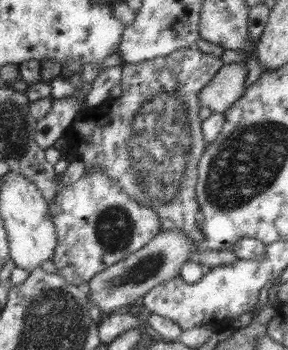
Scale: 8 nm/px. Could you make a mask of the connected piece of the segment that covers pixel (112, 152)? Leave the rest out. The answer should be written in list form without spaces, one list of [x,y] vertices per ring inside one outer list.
[[[196,47],[175,50],[175,52],[171,52],[171,54],[167,56],[159,56],[147,61],[122,65],[120,66],[121,90],[119,96],[115,99],[106,99],[101,105],[99,105],[99,107],[85,108],[77,115],[74,122],[71,122],[71,128],[67,130],[67,134],[65,134],[63,138],[66,140],[66,150],[70,152],[67,156],[67,160],[71,162],[83,161],[84,168],[87,172],[91,172],[91,170],[99,170],[99,174],[106,175],[107,180],[113,182],[113,184],[115,184],[115,186],[123,191],[128,197],[131,197],[138,203],[154,210],[154,213],[157,215],[160,222],[160,230],[177,229],[178,231],[184,232],[194,242],[194,252],[197,247],[205,245],[203,233],[200,231],[199,227],[195,225],[195,212],[197,212],[198,209],[195,192],[195,184],[197,182],[196,168],[199,165],[198,160],[207,144],[200,133],[200,126],[203,121],[199,118],[201,103],[199,103],[198,92],[199,90],[203,90],[203,86],[207,86],[207,82],[210,82],[211,78],[214,78],[217,70],[219,70],[221,66],[221,60],[212,57],[211,54],[203,54],[203,52],[200,52]]]

